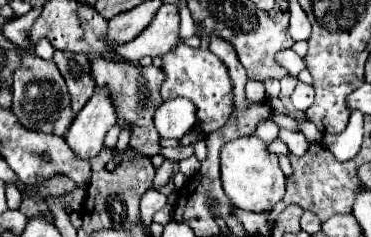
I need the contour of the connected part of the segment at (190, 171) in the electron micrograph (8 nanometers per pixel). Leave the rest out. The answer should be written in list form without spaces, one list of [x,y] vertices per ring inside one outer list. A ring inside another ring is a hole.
[[[191,155],[189,159],[183,159],[179,161],[179,167],[181,167],[181,173],[185,175],[195,175],[199,171],[199,159],[195,155]]]

